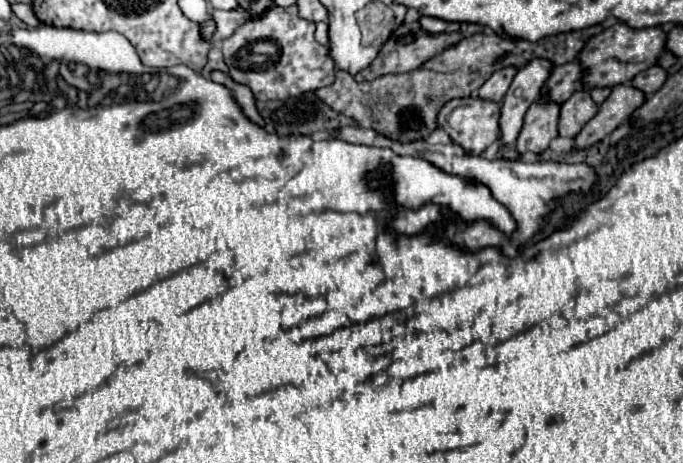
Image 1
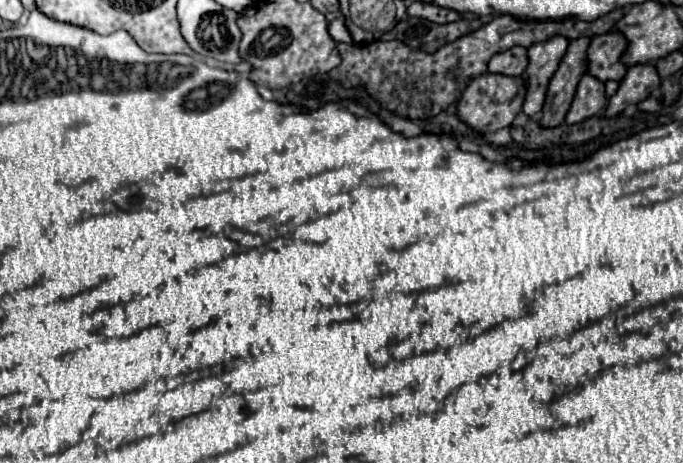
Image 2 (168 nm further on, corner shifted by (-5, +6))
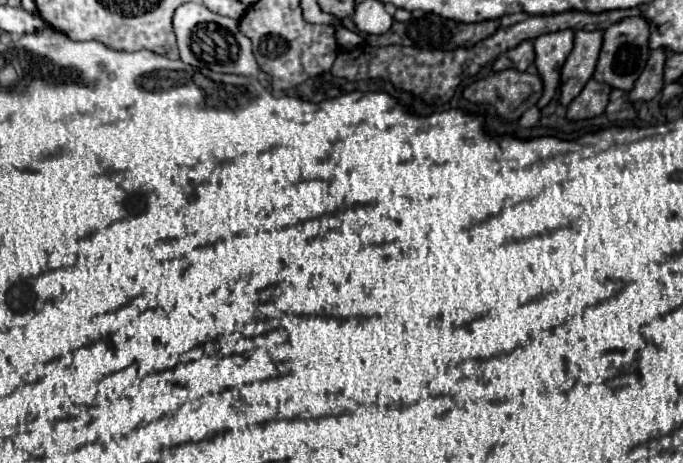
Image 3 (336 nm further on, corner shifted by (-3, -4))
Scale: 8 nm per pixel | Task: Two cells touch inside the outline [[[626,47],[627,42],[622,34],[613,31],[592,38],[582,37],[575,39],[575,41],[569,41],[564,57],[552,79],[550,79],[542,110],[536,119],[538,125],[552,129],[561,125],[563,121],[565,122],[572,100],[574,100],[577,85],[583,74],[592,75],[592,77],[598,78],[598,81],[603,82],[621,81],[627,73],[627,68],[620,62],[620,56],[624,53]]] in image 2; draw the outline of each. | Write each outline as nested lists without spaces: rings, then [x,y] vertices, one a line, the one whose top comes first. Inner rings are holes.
[[[608,32],[592,37],[586,50],[586,72],[598,81],[621,81],[627,68],[620,62],[627,42],[621,33]]]
[[[582,37],[569,41],[564,57],[550,79],[542,110],[536,119],[540,127],[552,129],[565,122],[577,85],[586,72],[586,50],[590,40]]]

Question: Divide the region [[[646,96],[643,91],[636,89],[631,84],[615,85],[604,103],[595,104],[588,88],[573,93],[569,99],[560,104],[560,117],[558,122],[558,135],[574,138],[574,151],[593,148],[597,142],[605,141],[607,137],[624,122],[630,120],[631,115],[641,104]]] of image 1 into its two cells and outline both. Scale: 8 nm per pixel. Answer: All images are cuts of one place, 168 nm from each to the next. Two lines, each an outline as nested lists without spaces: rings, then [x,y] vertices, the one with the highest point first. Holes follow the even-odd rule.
[[[631,84],[612,87],[609,97],[598,106],[595,117],[574,137],[574,151],[593,148],[597,142],[605,141],[613,130],[630,120],[631,115],[645,99],[645,93]]]
[[[588,88],[573,93],[560,107],[558,135],[567,138],[576,137],[598,112],[598,105],[593,101]]]

